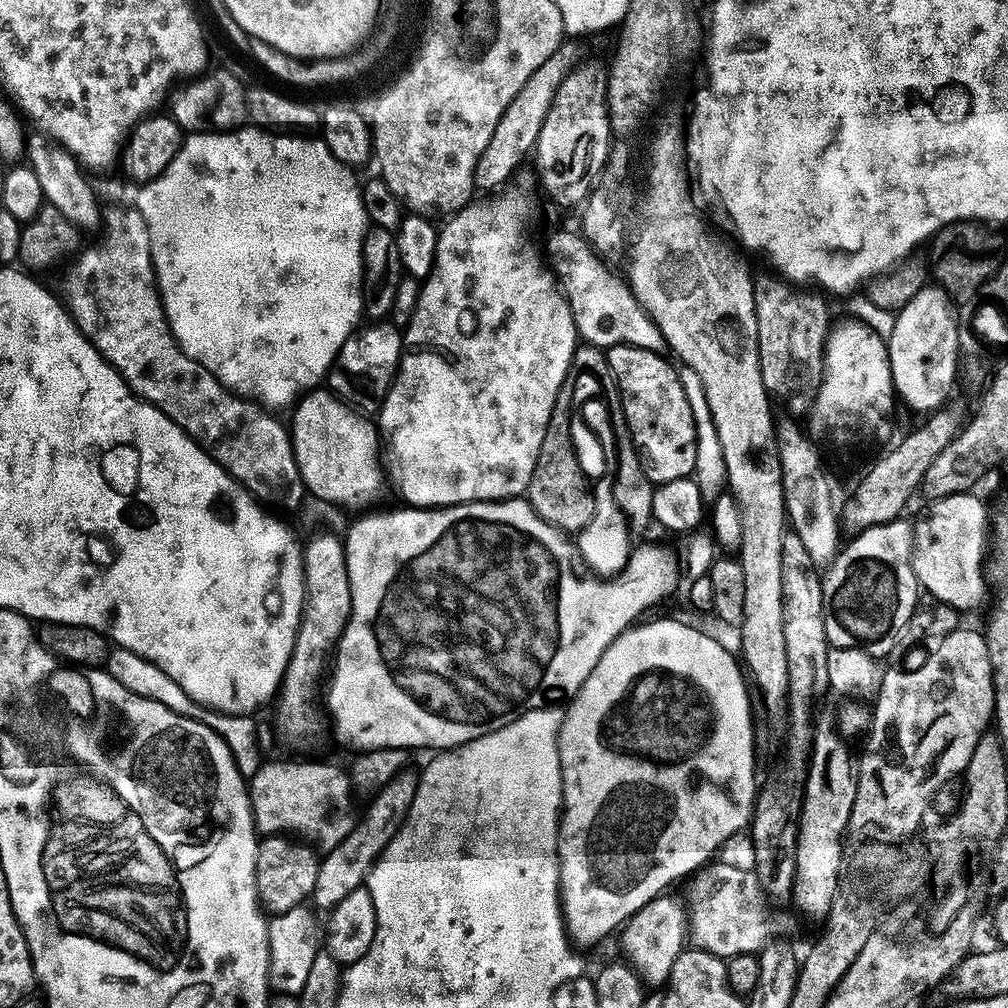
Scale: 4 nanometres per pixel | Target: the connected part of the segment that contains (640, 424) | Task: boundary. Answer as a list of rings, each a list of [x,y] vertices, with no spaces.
[[[615,344],[607,349],[606,355],[612,379],[620,391],[632,445],[640,455],[640,465],[644,467],[645,476],[656,486],[691,477],[696,468],[696,416],[692,413],[692,404],[688,401],[688,392],[684,389],[679,374],[663,360],[665,357],[661,353],[642,350],[629,344]]]

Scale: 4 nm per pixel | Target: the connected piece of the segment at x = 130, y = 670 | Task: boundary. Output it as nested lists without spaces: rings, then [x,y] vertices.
[[[113,647],[109,651],[106,670],[118,682],[122,682],[122,686],[126,686],[126,690],[130,690],[134,694],[142,694],[142,698],[162,702],[162,706],[166,706],[186,718],[202,722],[210,730],[214,730],[214,734],[221,736],[228,749],[232,751],[232,757],[241,776],[250,778],[260,769],[262,751],[256,740],[257,721],[251,715],[226,716],[223,712],[213,712],[211,708],[206,708],[192,700],[186,694],[186,690],[182,690],[182,686],[178,686],[178,682],[174,682],[174,678],[166,678],[166,674],[162,674],[162,670],[158,670],[158,666],[154,666],[146,658],[142,658],[125,648]]]

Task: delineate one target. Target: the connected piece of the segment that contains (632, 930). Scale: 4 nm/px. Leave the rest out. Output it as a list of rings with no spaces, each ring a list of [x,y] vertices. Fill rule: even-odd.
[[[661,894],[655,900],[651,900],[645,908],[635,912],[619,933],[620,944],[624,947],[625,958],[623,959],[627,961],[640,980],[652,990],[660,990],[667,985],[670,970],[678,954],[686,947],[685,909],[681,905],[679,908],[667,896]]]

